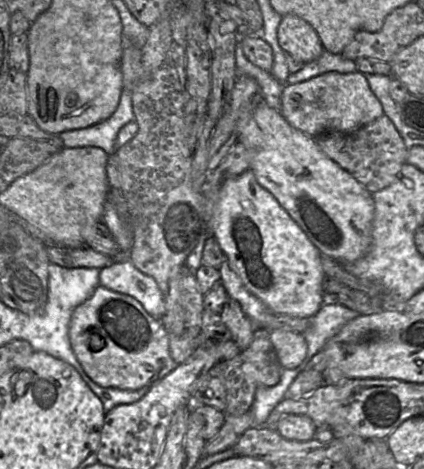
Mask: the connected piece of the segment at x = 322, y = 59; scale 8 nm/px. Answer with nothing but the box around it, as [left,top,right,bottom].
[285,50,358,84]

